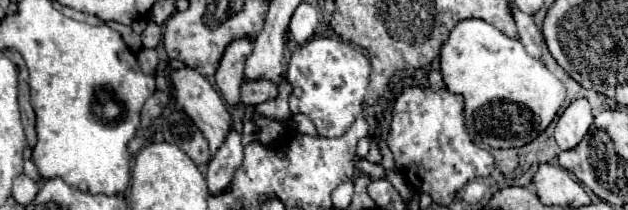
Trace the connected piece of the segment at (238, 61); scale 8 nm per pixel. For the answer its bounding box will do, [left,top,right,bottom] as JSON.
[215,37,253,105]

